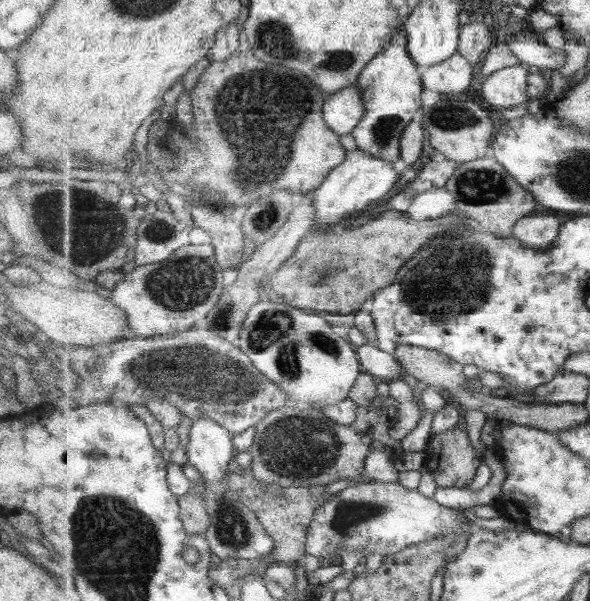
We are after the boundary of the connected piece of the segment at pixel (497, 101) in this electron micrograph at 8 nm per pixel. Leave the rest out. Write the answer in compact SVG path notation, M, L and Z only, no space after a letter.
M516 65L493 72L482 84L482 96L492 109L510 108L528 102L528 66Z

